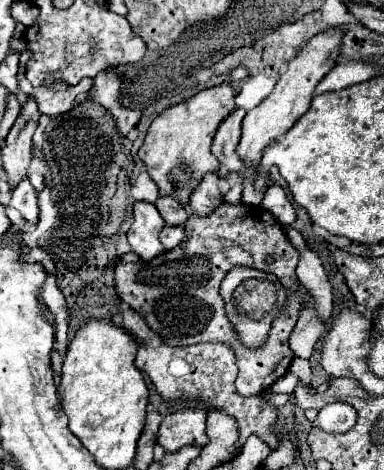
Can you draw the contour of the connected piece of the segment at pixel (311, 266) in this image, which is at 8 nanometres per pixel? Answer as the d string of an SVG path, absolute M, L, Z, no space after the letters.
M286 228L288 238L292 238L292 242L296 244L298 252L300 252L300 264L296 268L298 280L304 288L308 288L314 296L314 308L320 320L328 320L332 314L332 290L324 272L324 266L320 262L320 258L306 248L304 238L298 230L294 228Z

